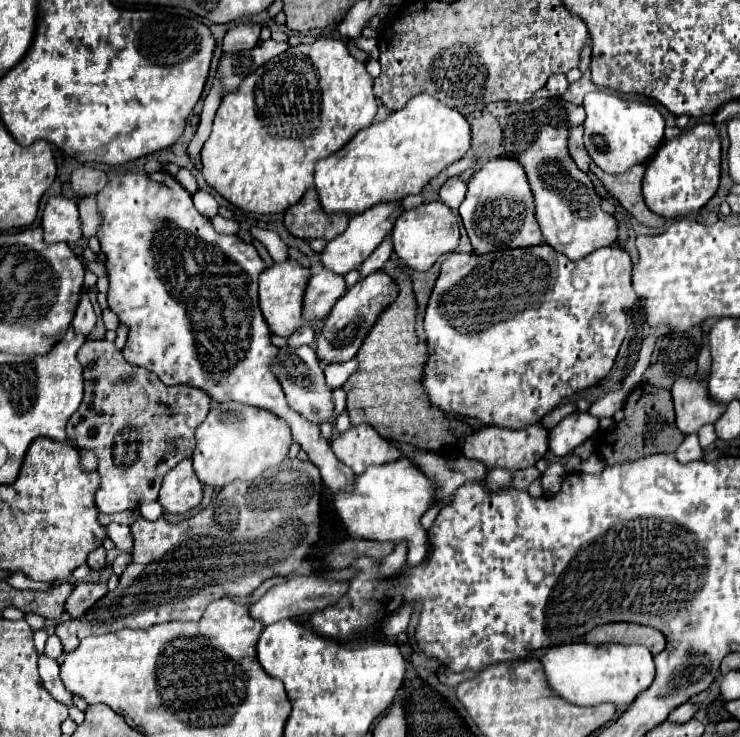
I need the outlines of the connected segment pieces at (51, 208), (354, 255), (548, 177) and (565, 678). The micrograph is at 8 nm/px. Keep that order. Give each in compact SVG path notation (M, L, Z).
M51 197L41 219L47 243L75 243L81 239L81 219L77 203L67 197Z
M389 201L389 203L373 205L373 209L367 209L365 213L353 215L351 221L349 221L347 231L345 231L341 237L335 237L333 241L329 241L327 247L325 247L325 251L321 253L323 265L325 265L327 269L339 273L339 275L345 275L347 271L355 269L357 265L361 265L361 263L383 243L383 239L391 233L393 225L395 225L395 219L401 217L401 213L403 213L401 203Z
M559 97L533 99L511 115L503 131L505 157L515 157L529 177L545 243L569 259L583 259L595 249L613 245L619 237L617 219L601 209L589 175L575 165L567 151L569 129L583 121L585 111L581 105L577 107Z
M559 645L549 649L541 659L547 681L553 691L561 693L573 705L591 707L601 703L631 705L635 697L645 691L655 677L653 655L643 645Z

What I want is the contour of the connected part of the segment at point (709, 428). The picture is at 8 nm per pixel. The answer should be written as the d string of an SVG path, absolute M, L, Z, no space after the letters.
M703 425L701 429L699 429L699 433L697 433L697 437L699 437L699 445L705 449L707 445L711 445L715 439L717 439L717 435L715 435L715 429L713 429L713 425Z

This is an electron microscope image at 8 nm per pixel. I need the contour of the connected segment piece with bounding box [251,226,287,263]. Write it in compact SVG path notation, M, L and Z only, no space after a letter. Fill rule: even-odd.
M255 226L255 229L251 229L251 235L255 239L259 239L267 247L267 251L269 251L269 255L271 255L271 259L275 263L287 261L287 245L281 241L281 237L275 231L259 229L259 227Z

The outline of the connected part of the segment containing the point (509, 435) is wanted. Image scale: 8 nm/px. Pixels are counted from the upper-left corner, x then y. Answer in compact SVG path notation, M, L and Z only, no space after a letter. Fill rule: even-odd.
M527 425L527 429L503 429L503 427L481 427L477 431L473 431L473 435L467 437L465 445L463 445L463 455L475 461L485 463L485 467L497 469L527 469L531 465L535 465L549 449L549 439L547 439L549 431L541 425Z

